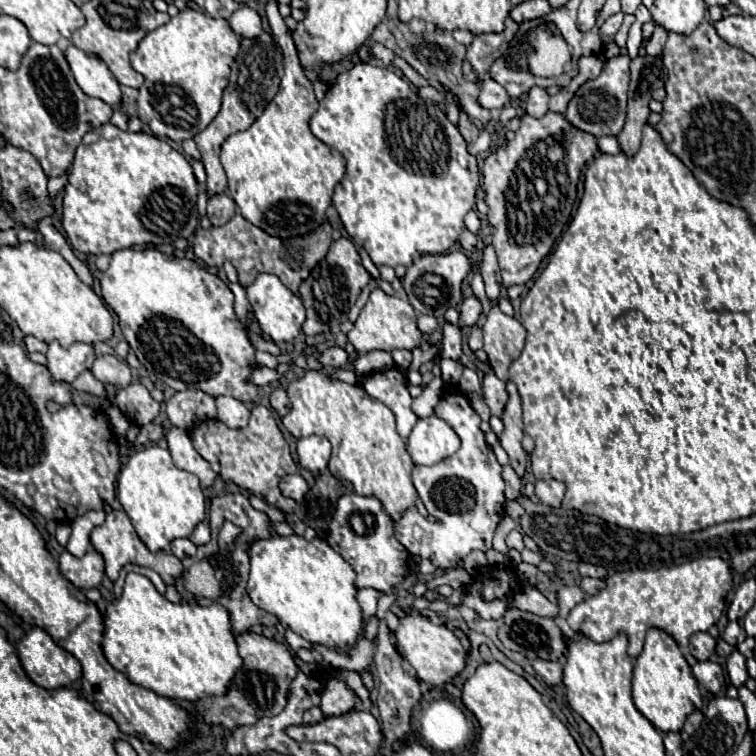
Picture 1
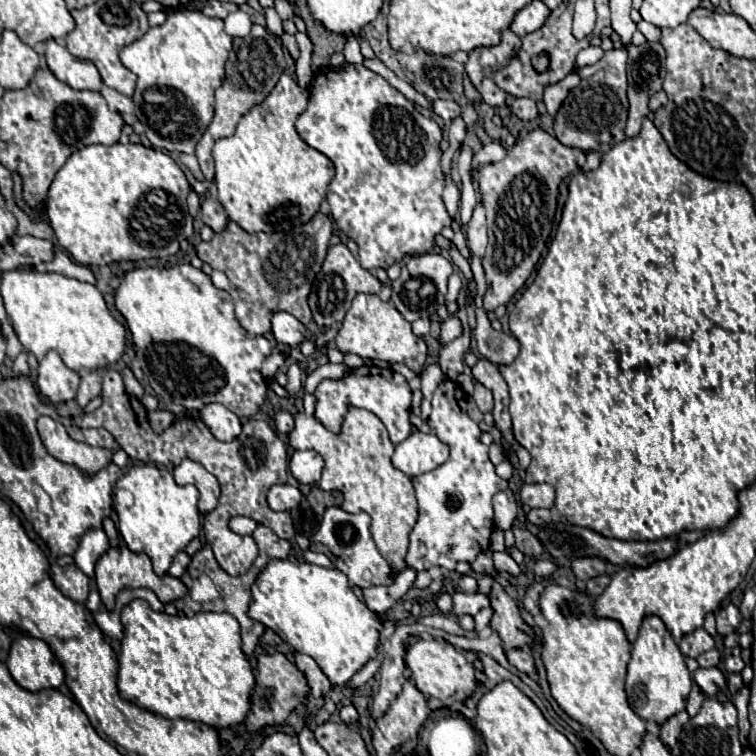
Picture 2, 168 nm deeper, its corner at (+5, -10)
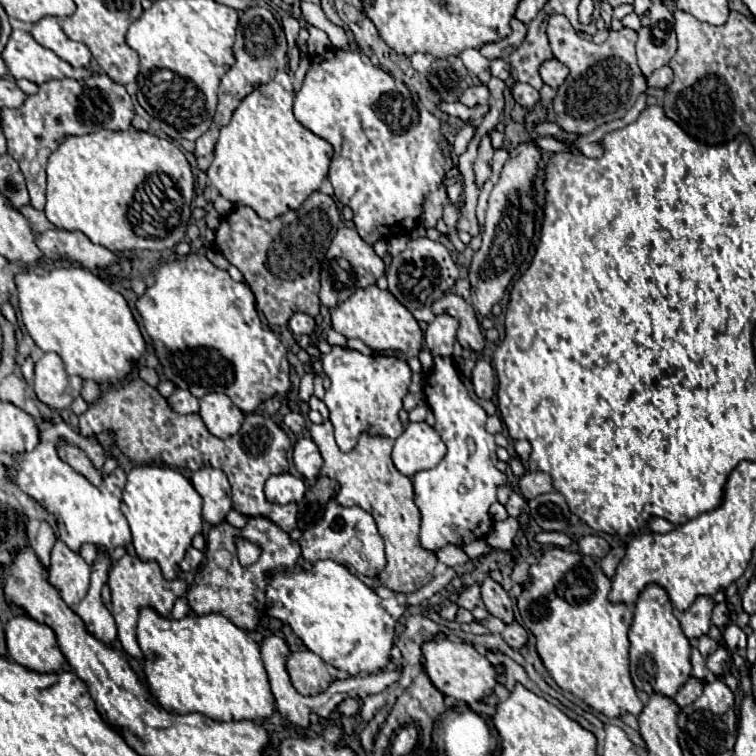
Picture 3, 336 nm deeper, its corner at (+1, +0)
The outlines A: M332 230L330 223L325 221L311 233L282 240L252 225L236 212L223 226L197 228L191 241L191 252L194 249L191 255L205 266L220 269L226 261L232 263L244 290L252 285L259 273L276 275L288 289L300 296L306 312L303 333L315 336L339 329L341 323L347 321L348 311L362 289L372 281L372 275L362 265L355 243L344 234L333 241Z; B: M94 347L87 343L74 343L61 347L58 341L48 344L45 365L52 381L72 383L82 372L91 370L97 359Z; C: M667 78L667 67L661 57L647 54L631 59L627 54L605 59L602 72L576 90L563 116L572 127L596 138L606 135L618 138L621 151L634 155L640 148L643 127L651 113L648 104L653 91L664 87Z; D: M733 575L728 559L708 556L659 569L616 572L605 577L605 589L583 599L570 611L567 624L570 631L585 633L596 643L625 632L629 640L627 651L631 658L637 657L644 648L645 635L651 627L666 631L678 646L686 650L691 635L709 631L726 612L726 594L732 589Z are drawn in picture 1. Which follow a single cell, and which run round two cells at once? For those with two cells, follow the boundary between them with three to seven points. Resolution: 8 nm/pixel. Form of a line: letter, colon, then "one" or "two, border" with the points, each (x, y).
A: two, border (333, 241), (323, 258), (299, 285), (299, 295)
B: one
C: two, border (631, 59), (628, 65), (630, 76), (626, 93), (626, 115), (617, 137)
D: one

